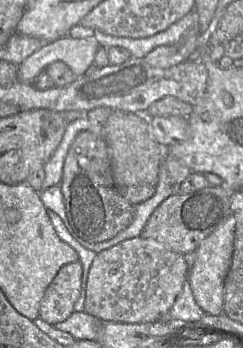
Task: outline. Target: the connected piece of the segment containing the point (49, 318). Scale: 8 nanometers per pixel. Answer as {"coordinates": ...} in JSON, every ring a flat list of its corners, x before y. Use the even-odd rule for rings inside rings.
{"coordinates":[[80,261,66,264,59,269,41,300,40,319,53,326,71,316,80,297,82,273]]}

